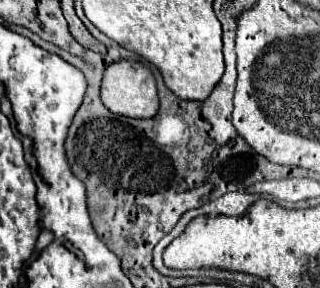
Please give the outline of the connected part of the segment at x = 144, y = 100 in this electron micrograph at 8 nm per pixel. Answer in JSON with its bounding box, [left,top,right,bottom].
[102,60,160,118]

